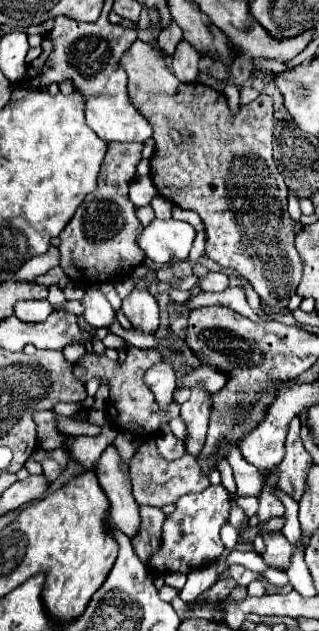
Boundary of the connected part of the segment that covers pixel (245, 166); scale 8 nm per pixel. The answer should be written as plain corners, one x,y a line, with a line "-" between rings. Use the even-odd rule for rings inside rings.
140,39
124,53
122,67
128,73
128,97
130,103
152,125
152,139
156,143
150,159
150,177
158,193
170,203
196,211
206,227
206,255
222,267
234,269
240,277
250,281
260,295
266,315
276,315
288,307
290,297
302,279
302,259
294,247
292,219
288,215
288,189
284,177
272,159
274,110
268,95
260,95
256,101
244,105
238,113
228,109
222,91
216,91
204,83
182,83
166,65
166,53
144,43
-
176,129
182,135
182,143
174,143
170,131

